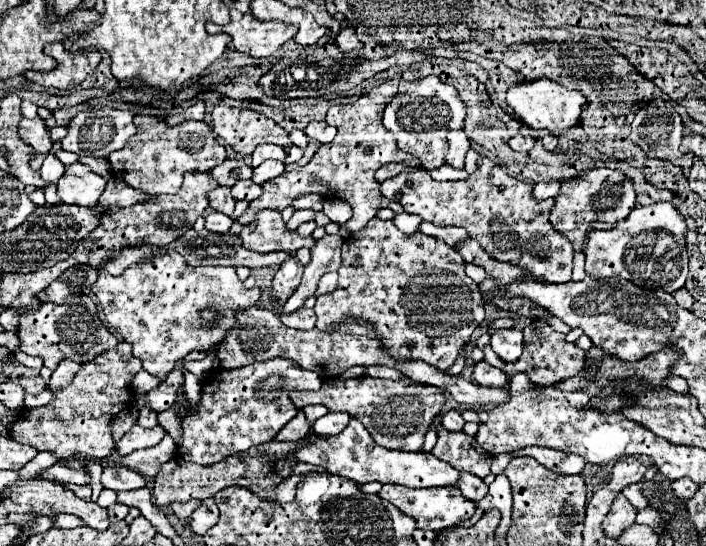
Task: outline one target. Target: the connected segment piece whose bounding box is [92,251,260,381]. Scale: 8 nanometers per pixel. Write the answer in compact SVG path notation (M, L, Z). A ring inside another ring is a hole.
M176 251L130 265L122 275L110 275L100 269L92 293L98 297L106 321L124 341L132 343L132 353L142 361L142 369L162 381L174 369L174 363L182 361L190 351L212 351L234 325L234 311L256 305L260 299L260 289L246 289L236 269L190 267ZM210 305L220 311L216 325L204 323L200 317L200 311Z

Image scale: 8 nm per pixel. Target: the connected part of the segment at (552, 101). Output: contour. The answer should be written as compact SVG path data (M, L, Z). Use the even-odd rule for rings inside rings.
M538 79L538 81L524 81L516 83L506 93L508 105L514 109L514 113L532 129L548 129L554 137L560 137L566 133L566 129L580 123L580 113L586 103L584 95L580 91L570 91L550 79Z

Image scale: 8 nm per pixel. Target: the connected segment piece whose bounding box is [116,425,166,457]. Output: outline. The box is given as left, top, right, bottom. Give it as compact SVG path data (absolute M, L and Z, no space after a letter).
M134 425L134 429L130 429L118 443L116 443L116 453L130 455L136 449L148 449L160 443L160 439L166 435L166 431L158 425L154 429L142 429L140 425Z

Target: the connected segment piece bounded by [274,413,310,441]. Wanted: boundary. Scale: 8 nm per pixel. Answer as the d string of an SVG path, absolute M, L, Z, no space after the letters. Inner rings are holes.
M298 413L298 417L294 417L294 421L290 421L290 425L286 425L286 429L282 429L282 433L278 433L278 441L298 441L302 439L306 433L310 433L310 423L306 421L304 413Z

